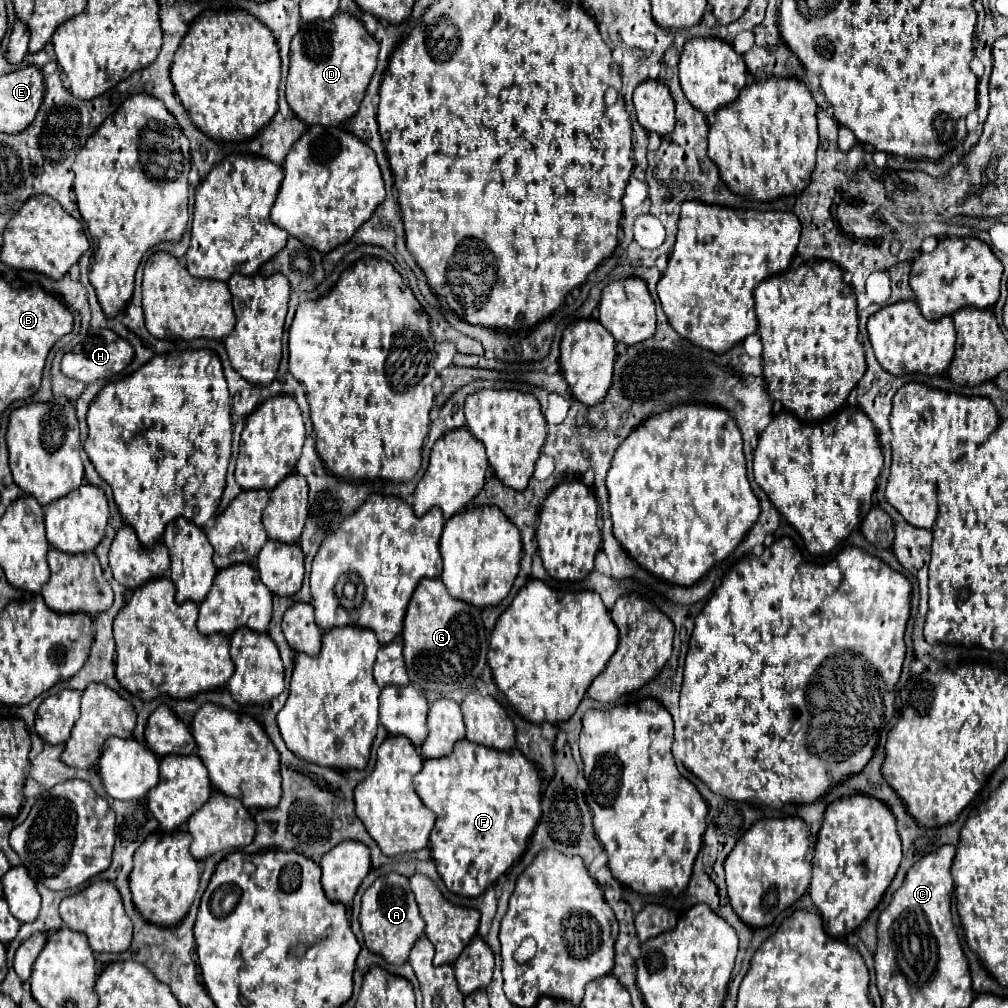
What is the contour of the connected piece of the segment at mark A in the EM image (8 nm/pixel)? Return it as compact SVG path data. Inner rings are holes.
M390 872L374 880L374 884L362 896L360 928L370 952L382 954L392 964L404 964L408 960L412 944L424 934L424 920L418 912L418 904L406 876Z

